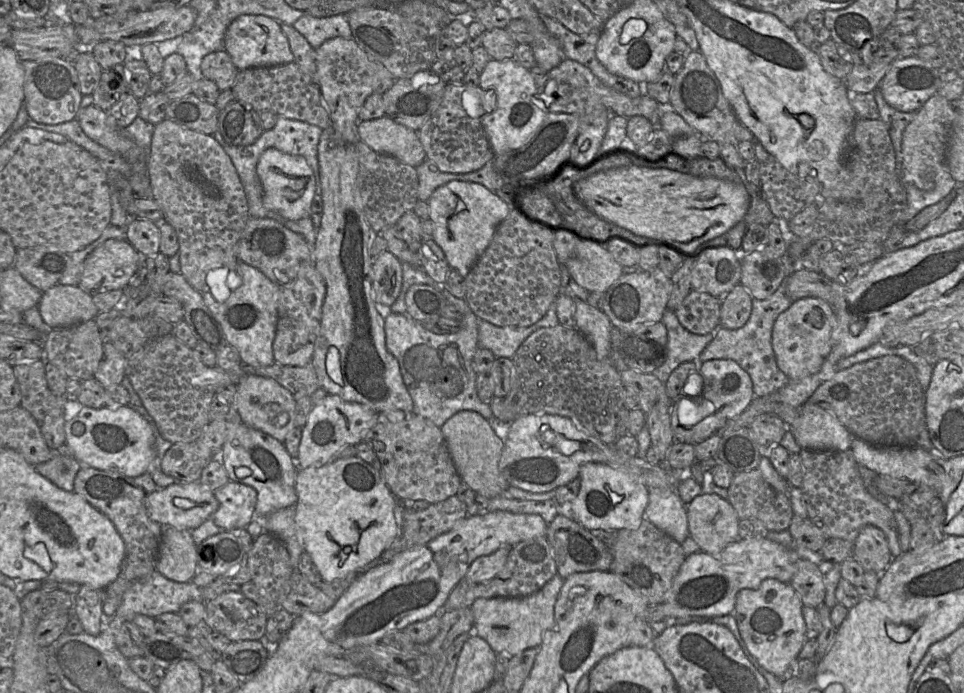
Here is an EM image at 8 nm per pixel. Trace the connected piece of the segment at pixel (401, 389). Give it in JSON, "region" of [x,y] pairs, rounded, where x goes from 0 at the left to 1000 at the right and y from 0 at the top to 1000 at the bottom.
{"region":[[[344,183],[335,186],[330,208],[330,234],[335,280],[335,310],[333,325],[329,333],[329,343],[326,358],[326,377],[330,392],[337,405],[338,427],[334,442],[332,475],[329,491],[327,492],[326,509],[323,522],[328,535],[331,554],[340,566],[340,569],[350,570],[360,580],[372,582],[392,597],[409,592],[417,592],[421,596],[427,597],[429,596],[429,582],[419,554],[414,524],[400,501],[399,459],[391,447],[387,427],[386,380],[388,374],[385,372],[384,358],[391,336],[384,328],[377,306],[376,289],[373,286],[371,273],[371,228],[369,209],[363,209],[356,205],[350,196],[350,192],[348,192]]]}

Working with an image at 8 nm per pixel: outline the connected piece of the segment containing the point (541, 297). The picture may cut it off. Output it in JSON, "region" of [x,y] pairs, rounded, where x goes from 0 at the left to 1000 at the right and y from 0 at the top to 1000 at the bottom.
{"region":[[[531,302],[529,304],[527,312],[517,326],[513,339],[502,367],[494,377],[485,397],[482,400],[482,433],[497,460],[504,462],[519,472],[548,472],[558,465],[566,453],[571,440],[576,436],[577,429],[582,421],[582,382],[578,375],[574,356],[574,345],[575,336],[571,332],[553,323],[536,303],[534,304]]]}

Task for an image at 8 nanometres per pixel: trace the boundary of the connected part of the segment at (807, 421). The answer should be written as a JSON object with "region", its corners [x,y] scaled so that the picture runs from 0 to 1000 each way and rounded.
{"region":[[[841,582],[832,584],[818,619],[832,648],[876,652],[887,631],[861,593]]]}

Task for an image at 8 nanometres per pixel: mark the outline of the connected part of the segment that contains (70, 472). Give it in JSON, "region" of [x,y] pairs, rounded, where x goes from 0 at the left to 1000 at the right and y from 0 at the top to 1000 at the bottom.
{"region":[[[59,657],[36,672],[37,680],[64,707],[76,709],[84,670],[77,659]]]}

